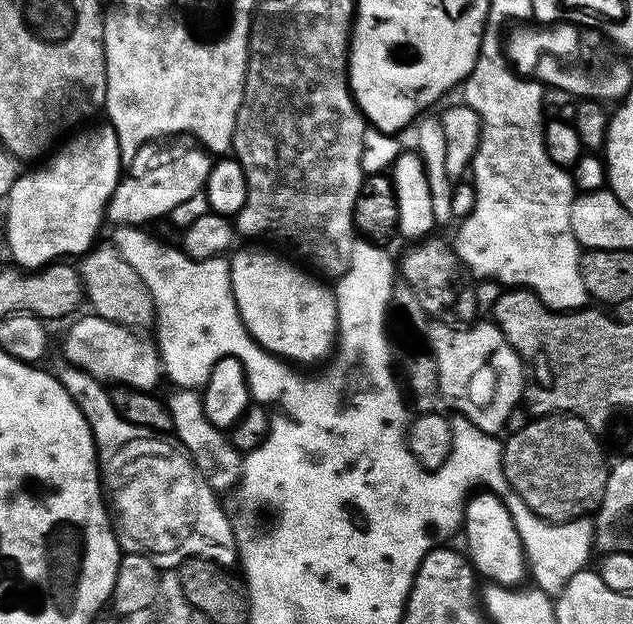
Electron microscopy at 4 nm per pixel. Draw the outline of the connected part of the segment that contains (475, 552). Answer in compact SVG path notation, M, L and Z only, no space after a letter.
M488 490L471 495L465 502L462 535L466 540L467 557L473 569L487 581L509 588L517 587L526 576L526 553L520 531L515 526L503 499Z

